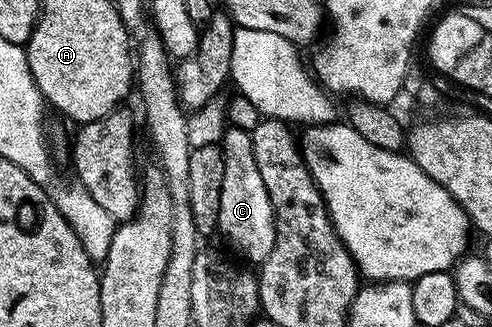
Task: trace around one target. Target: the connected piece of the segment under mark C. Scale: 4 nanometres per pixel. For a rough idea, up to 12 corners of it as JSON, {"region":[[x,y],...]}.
{"region":[[227,127],[217,231],[261,264],[276,241],[251,133]]}

